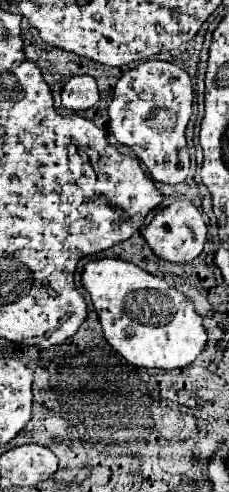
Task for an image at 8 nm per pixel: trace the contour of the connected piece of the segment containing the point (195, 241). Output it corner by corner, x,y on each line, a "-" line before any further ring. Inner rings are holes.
176,200
152,218
152,222
144,228
144,238
158,258
168,262
190,262
204,250
206,222
190,200

